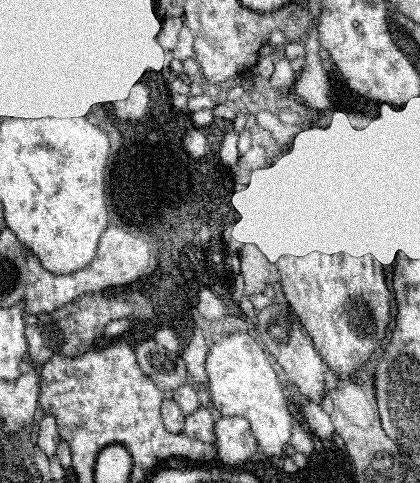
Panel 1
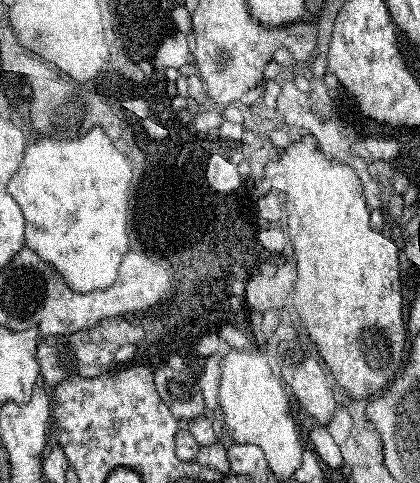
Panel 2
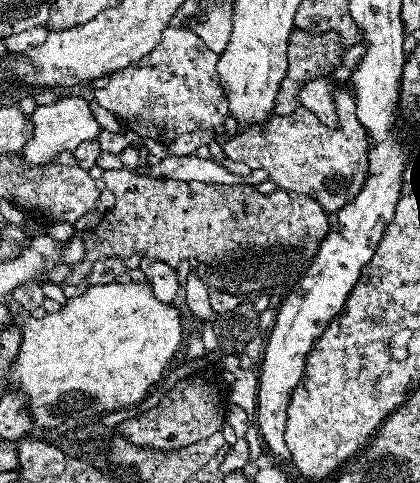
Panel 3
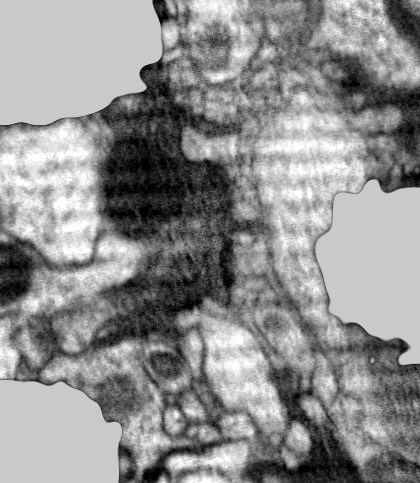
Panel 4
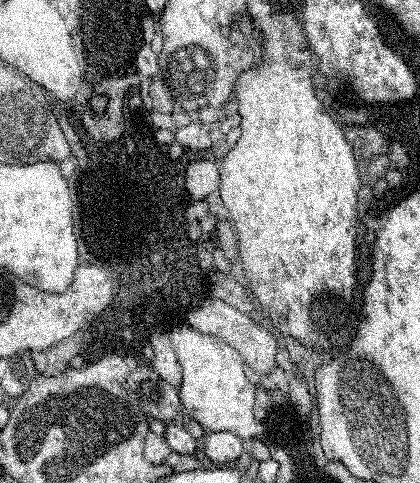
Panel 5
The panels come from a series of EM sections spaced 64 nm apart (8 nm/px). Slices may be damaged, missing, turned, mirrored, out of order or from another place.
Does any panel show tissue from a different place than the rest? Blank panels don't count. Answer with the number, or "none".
3

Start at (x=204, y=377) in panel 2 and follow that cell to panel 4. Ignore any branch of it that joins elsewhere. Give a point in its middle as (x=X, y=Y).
(x=192, y=348)

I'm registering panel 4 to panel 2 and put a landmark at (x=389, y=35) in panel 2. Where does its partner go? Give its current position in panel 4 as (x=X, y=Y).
(x=380, y=7)

